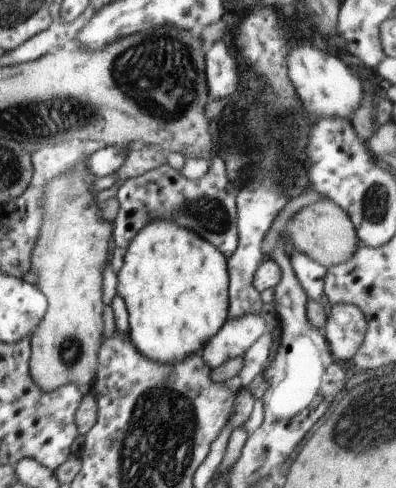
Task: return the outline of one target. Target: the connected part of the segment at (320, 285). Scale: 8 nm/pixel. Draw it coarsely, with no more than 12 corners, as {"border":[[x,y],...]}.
{"border":[[288,249],[307,299],[320,302],[326,269],[301,251]]}

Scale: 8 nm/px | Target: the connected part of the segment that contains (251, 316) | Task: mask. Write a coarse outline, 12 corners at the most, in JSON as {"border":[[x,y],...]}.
{"border":[[259,313],[228,319],[203,349],[211,369],[244,357],[265,332]]}

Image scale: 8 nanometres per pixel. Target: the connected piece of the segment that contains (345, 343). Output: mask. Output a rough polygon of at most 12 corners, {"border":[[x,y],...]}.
{"border":[[334,303],[323,332],[333,358],[350,366],[368,336],[364,314]]}

